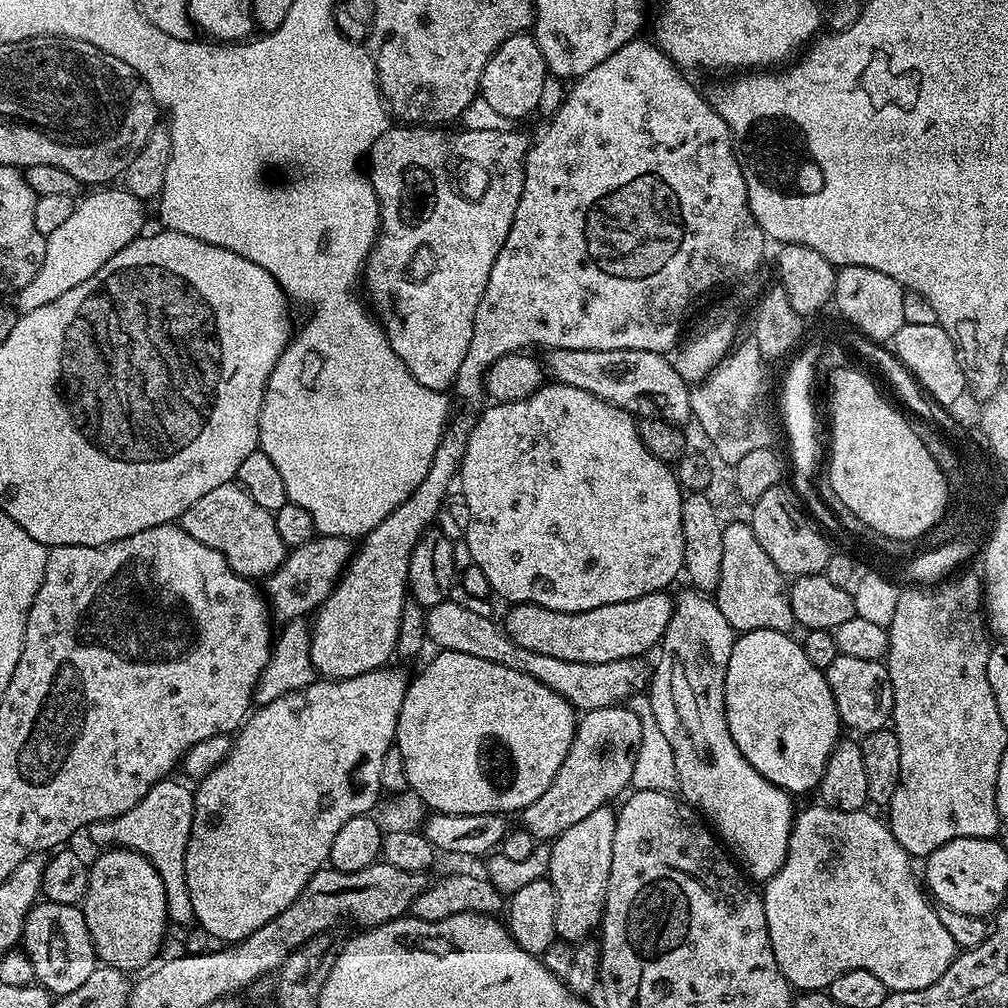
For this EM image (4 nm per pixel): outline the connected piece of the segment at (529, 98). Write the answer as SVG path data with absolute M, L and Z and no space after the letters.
M535 35L511 36L494 52L490 62L486 62L478 96L493 108L501 121L520 120L539 106L547 80L550 80L550 73Z

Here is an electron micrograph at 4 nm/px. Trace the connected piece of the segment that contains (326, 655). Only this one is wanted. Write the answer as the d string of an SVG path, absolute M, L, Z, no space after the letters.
M460 416L447 423L434 462L426 470L426 478L418 484L414 494L402 502L385 518L368 531L359 541L348 567L336 589L314 613L311 621L312 661L317 673L329 680L354 678L358 674L385 667L393 659L398 642L398 622L402 622L402 602L408 591L408 563L414 546L427 529L437 523L436 515L447 494L458 480L460 463L470 442L476 416Z

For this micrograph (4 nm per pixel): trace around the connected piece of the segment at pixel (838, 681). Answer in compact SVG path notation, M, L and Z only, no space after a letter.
M837 654L826 669L826 675L830 682L830 694L834 694L834 702L838 706L840 723L845 729L853 728L857 734L863 734L889 727L894 694L887 663Z

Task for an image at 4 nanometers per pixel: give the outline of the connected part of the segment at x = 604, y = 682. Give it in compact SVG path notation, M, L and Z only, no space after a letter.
M455 598L443 600L438 606L427 609L426 630L429 641L437 649L458 654L470 654L474 658L486 658L486 662L498 662L530 674L544 686L550 686L562 698L572 703L581 713L603 708L615 708L631 701L632 697L643 693L650 684L650 668L643 659L619 660L618 662L566 662L562 658L550 658L550 654L534 654L513 642L507 631L488 616L475 612L475 607L461 603Z

